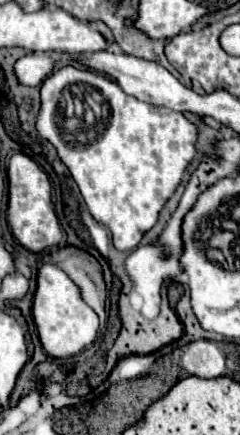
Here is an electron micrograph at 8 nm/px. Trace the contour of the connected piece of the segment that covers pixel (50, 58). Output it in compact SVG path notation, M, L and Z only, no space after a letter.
M32 53L16 63L16 75L20 83L24 85L40 85L40 81L52 71L54 65L54 55L52 53Z

